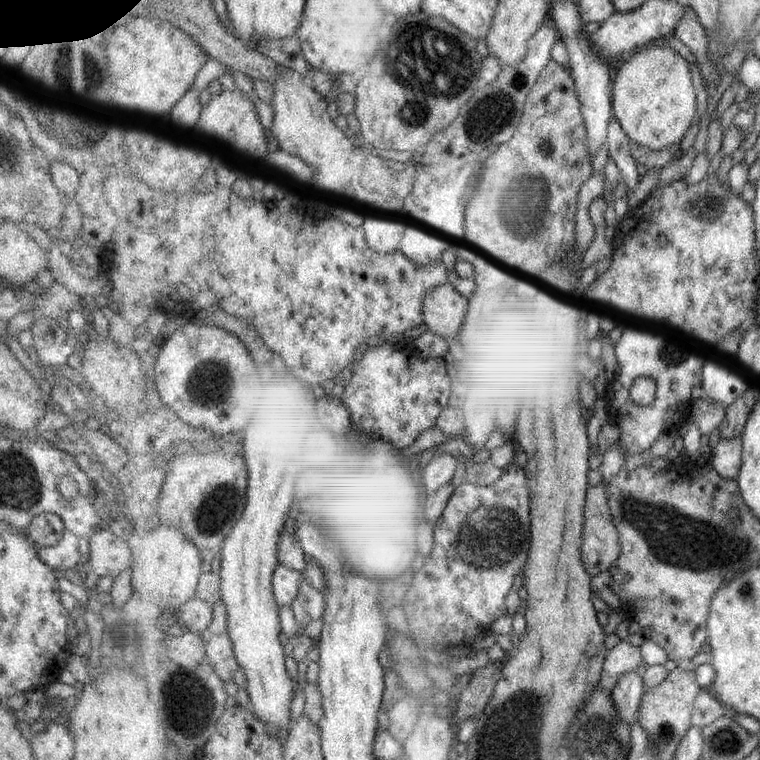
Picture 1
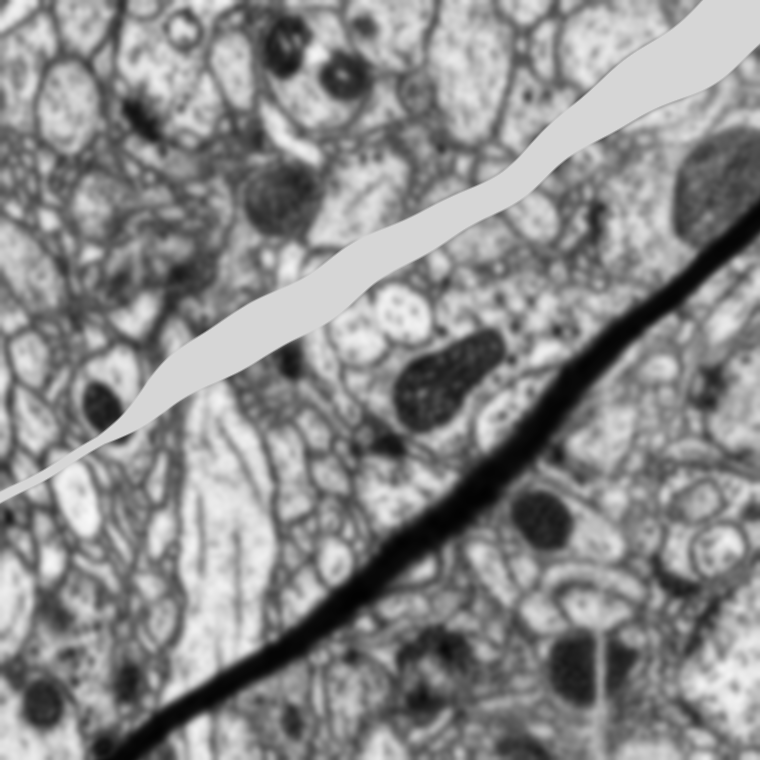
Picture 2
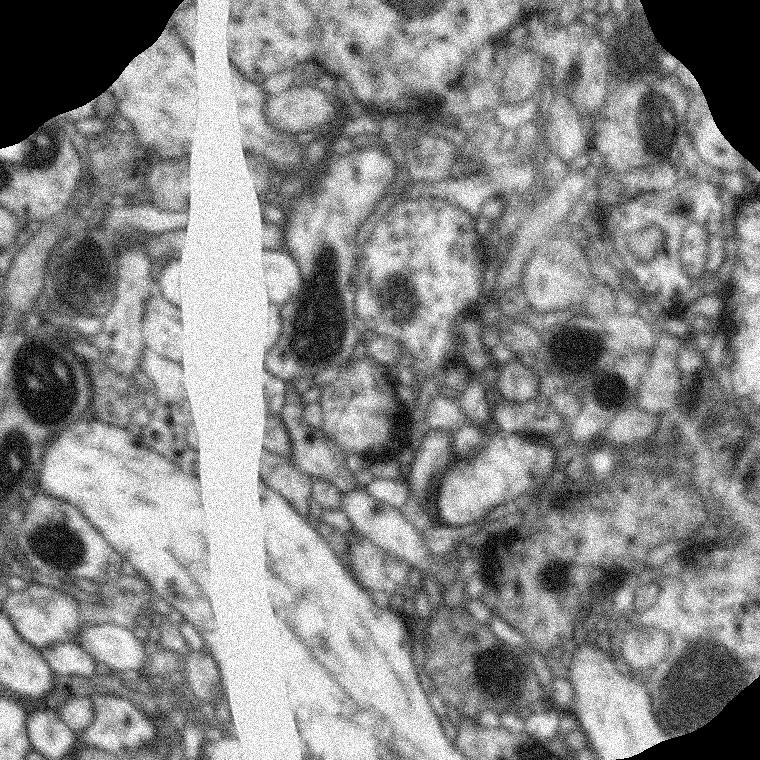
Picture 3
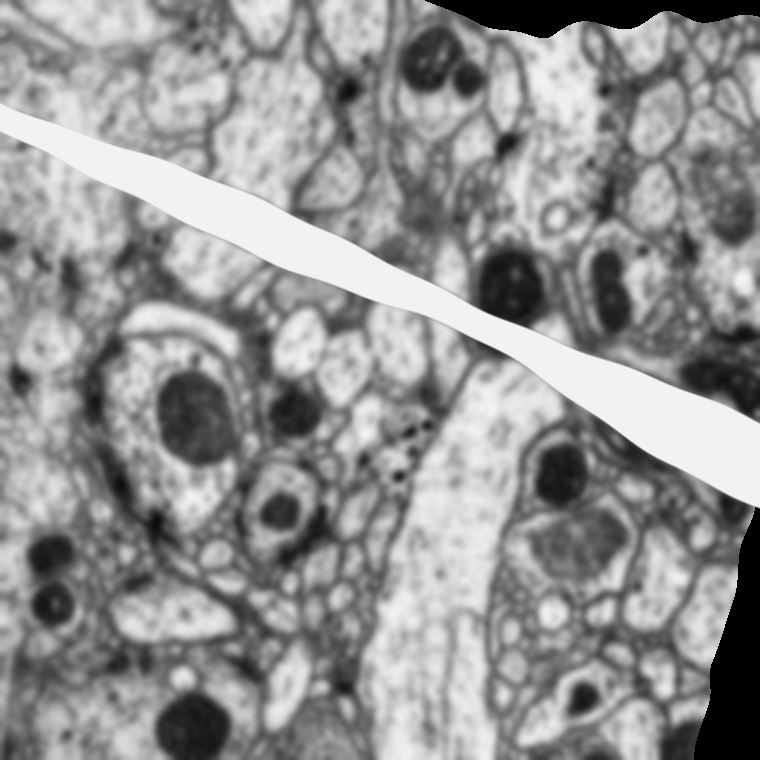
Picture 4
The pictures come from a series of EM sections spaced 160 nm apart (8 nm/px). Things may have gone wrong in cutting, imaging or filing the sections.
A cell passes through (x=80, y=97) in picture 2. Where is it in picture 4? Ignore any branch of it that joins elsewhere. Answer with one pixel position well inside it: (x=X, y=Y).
(x=655, y=199)

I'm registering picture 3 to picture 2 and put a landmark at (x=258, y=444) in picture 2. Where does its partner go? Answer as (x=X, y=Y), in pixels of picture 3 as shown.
(x=168, y=470)

